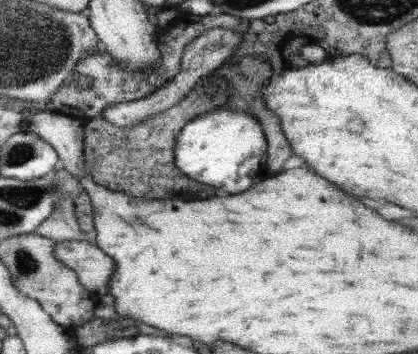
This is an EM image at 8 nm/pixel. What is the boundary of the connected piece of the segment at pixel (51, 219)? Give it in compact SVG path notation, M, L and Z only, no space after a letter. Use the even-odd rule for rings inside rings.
M69 198L58 199L46 219L33 229L40 237L54 241L86 241L84 232L78 228L74 215L73 201Z

